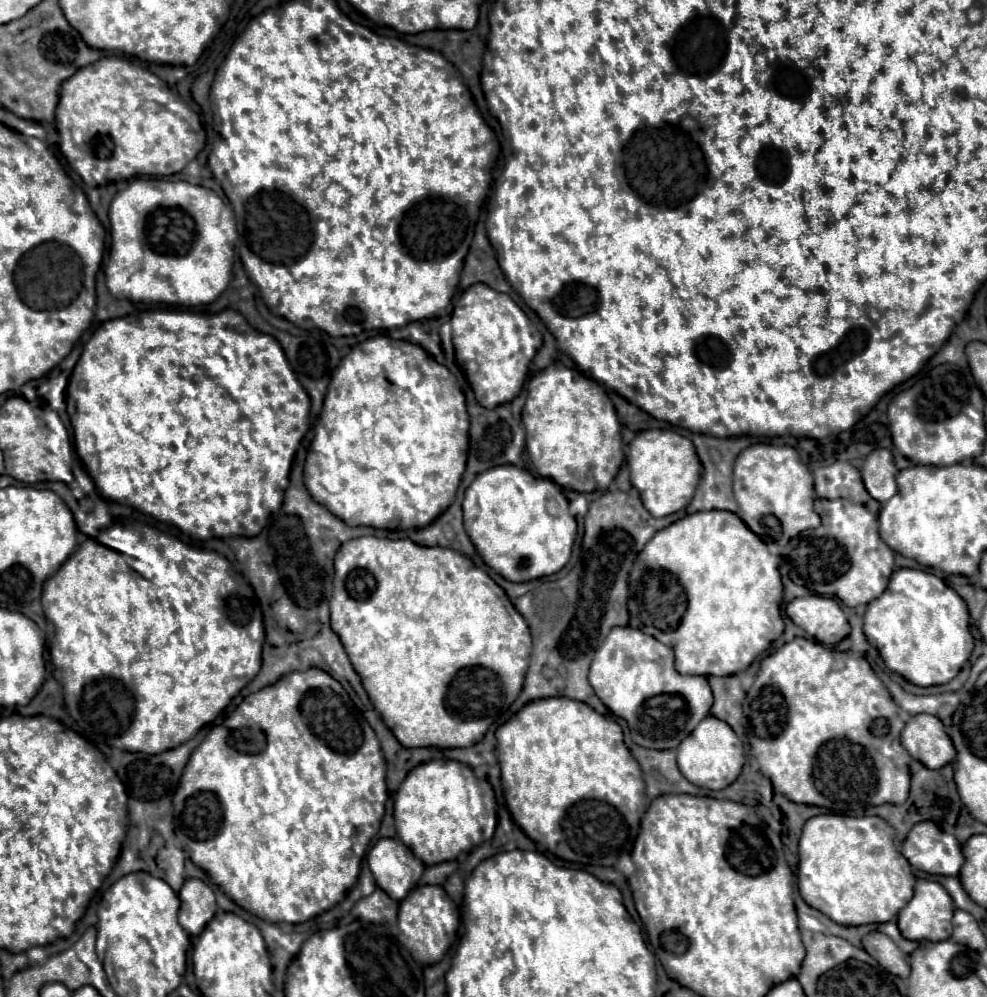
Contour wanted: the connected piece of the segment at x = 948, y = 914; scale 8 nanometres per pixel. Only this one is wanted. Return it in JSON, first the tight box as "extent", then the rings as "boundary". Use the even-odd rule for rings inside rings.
{"extent":[898,879,954,941],"boundary":[[[918,879],[914,885],[914,897],[898,913],[898,929],[910,941],[944,941],[952,937],[952,913],[954,903],[948,891],[936,881]]]}

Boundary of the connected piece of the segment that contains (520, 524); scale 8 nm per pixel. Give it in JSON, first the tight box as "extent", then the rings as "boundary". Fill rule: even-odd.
{"extent":[464,465,576,581],"boundary":[[[498,465],[492,467],[472,481],[464,495],[464,529],[474,543],[476,551],[482,555],[484,563],[500,573],[508,581],[530,581],[540,579],[552,573],[558,573],[570,559],[574,537],[576,537],[576,519],[568,511],[568,501],[562,493],[562,487],[550,479],[534,477],[530,471],[516,465]],[[546,501],[554,501],[560,507],[560,515],[550,515],[546,511]]]}

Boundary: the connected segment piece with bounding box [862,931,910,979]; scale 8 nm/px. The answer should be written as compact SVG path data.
M872 931L872 933L868 933L868 935L864 937L862 947L864 947L886 971L890 971L890 973L894 973L894 975L898 975L898 977L902 977L902 979L906 979L906 977L910 975L910 965L908 965L904 953L896 947L896 943L894 943L888 935L884 935L884 933L880 933L880 931Z

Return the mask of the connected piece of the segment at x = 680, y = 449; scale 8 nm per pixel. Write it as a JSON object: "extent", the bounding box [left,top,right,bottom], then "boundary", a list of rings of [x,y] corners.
{"extent":[626,429,702,517],"boundary":[[[666,429],[640,431],[626,449],[626,461],[630,467],[630,481],[640,491],[644,507],[654,517],[666,517],[684,509],[696,491],[702,465],[690,439]]]}

